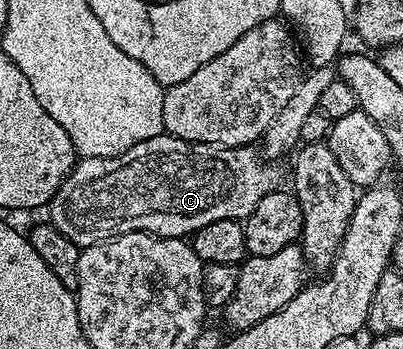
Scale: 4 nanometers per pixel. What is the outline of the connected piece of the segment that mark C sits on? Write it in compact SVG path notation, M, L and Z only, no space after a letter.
M164 134L149 138L145 142L137 142L137 146L133 146L116 156L84 156L76 159L75 167L61 182L57 194L53 194L49 205L49 211L51 211L49 222L54 228L61 230L61 234L65 234L65 238L69 238L69 242L78 244L80 249L87 248L91 244L99 244L102 240L112 240L114 236L124 236L130 232L147 232L151 236L187 238L196 232L200 232L205 226L209 226L209 222L221 222L222 220L238 220L242 222L255 209L257 202L261 202L261 198L265 198L265 194L274 192L280 187L279 172L271 165L274 163L268 162L259 152L258 154L255 153L255 150L251 146L224 148L210 144L193 144L189 140L182 140L176 136Z

